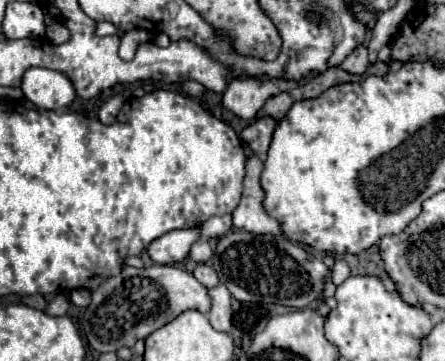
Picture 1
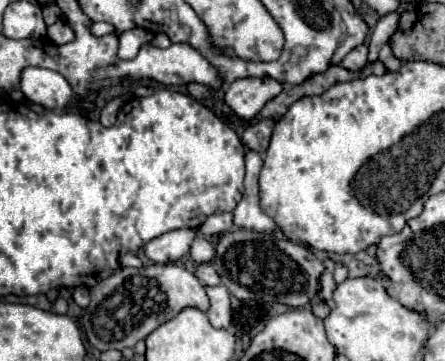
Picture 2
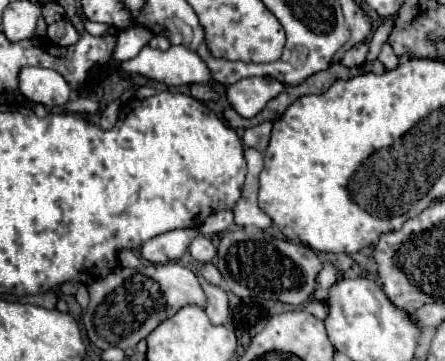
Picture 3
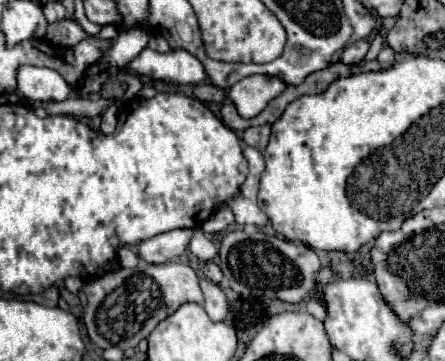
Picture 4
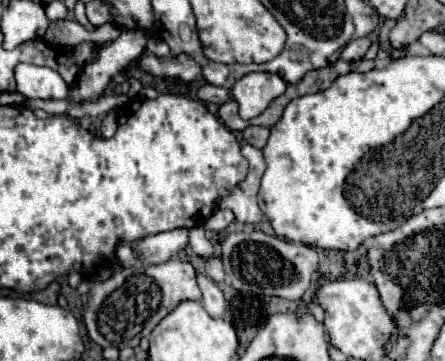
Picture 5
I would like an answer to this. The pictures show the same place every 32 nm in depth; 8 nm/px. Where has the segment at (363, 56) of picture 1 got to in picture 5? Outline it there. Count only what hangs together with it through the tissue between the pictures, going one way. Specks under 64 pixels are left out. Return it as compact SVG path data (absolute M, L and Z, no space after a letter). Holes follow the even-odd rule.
M364 36L364 38L356 38L356 40L350 40L350 42L344 46L344 50L342 50L342 58L348 60L348 62L358 60L358 58L364 56L364 52L366 52L370 46L372 46L372 40L370 40L368 36Z

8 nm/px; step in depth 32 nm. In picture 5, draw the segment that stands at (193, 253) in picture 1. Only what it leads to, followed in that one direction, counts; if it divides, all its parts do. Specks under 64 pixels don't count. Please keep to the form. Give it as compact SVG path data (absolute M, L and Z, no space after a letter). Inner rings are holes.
M198 224L194 228L188 230L188 236L190 236L190 246L192 250L198 254L198 256L204 256L204 258L210 258L214 254L214 248L212 244L208 242L206 238L206 228L204 224Z

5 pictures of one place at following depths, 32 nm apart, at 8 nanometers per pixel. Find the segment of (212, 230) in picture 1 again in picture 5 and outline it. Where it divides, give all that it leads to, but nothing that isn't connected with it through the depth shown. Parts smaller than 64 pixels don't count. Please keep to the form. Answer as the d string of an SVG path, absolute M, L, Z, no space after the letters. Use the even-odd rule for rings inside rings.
M220 208L220 210L216 210L216 212L206 220L206 228L220 232L220 230L228 228L232 222L234 222L232 210L222 210L222 208Z

